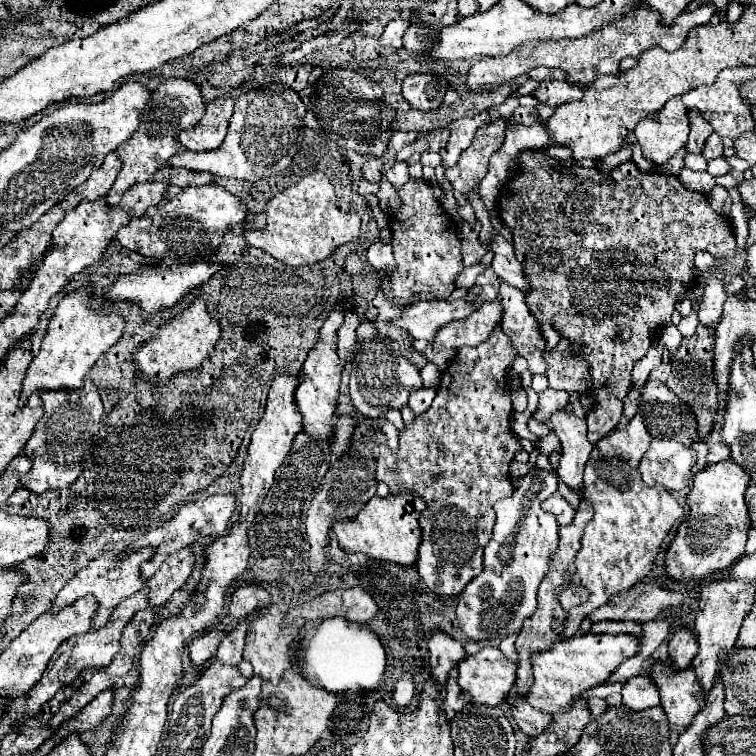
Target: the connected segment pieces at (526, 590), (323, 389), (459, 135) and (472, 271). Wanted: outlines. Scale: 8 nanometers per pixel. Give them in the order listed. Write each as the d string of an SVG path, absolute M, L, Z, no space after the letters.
M550 452L550 472L536 468L536 472L522 478L520 488L510 498L494 504L494 538L484 548L484 570L464 588L456 608L460 630L472 640L492 642L518 632L522 622L536 610L538 584L558 548L558 522L554 514L540 508L540 502L558 490L558 460L560 452Z
M332 310L328 320L320 330L320 340L308 352L308 358L302 366L300 384L294 392L296 408L302 414L302 432L318 438L318 440L334 440L334 420L336 420L336 404L338 404L338 388L340 388L340 374L344 370L344 362L336 354L336 332L344 322L344 310Z
M482 112L478 116L472 116L472 118L460 118L456 122L450 124L450 140L446 144L446 148L440 150L440 156L442 156L442 166L444 168L452 168L460 154L472 144L474 136L476 136L476 130L480 126L484 126L488 122L488 112Z
M486 252L478 264L464 268L464 270L458 274L458 278L454 280L454 286L456 286L456 288L466 288L466 290L470 290L470 288L474 286L474 280L478 278L478 274L482 274L482 272L490 266L492 256L494 256L492 252Z

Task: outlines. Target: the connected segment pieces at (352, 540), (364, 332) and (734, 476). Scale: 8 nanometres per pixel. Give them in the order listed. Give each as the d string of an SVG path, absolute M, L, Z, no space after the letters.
M416 492L390 494L386 498L374 496L366 502L366 508L354 516L354 520L338 520L332 532L344 552L362 552L370 559L386 560L394 564L416 564L418 546L422 540L422 530L418 526L418 516L426 508L426 502Z
M364 320L364 322L358 326L356 336L358 336L358 340L370 340L370 338L378 336L378 328L376 328L374 320Z
M732 460L706 466L694 476L694 486L686 496L690 516L678 526L676 538L666 550L664 570L676 582L700 582L706 576L728 570L746 550L746 530L750 528L744 490L750 476Z

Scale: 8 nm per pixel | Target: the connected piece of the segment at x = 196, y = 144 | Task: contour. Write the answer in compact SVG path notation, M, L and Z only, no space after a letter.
M226 98L210 100L206 114L198 122L198 126L180 132L180 136L178 136L180 142L188 150L218 148L222 144L226 132L228 132L228 122L230 122L230 118L224 118L224 116L228 116L224 112L228 112L228 100Z

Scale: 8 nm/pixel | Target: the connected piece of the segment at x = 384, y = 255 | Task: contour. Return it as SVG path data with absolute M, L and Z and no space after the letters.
M376 240L368 252L366 252L366 260L378 268L380 272L395 272L396 262L394 262L394 256L392 256L392 244L390 242L382 242L382 240Z

